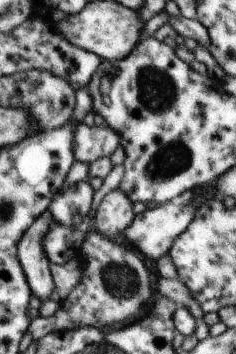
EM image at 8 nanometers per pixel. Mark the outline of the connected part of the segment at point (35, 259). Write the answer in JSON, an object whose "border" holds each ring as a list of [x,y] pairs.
{"border":[[[47,209],[28,228],[18,242],[18,259],[27,277],[32,294],[43,303],[54,290],[54,282],[50,271],[50,260],[44,251],[43,241],[54,223],[52,212]]]}

